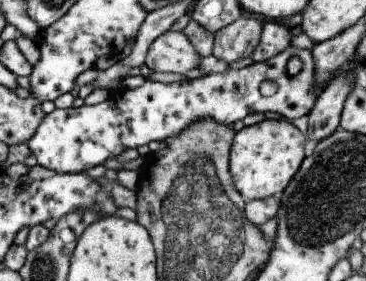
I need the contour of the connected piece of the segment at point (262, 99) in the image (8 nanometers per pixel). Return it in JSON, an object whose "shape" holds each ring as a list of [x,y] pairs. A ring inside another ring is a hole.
{"shape":[[[289,45],[267,60],[252,63],[238,70],[228,67],[221,73],[201,75],[198,78],[183,79],[174,83],[160,83],[147,79],[134,89],[119,88],[98,104],[53,109],[42,118],[41,124],[38,124],[33,136],[30,136],[26,143],[39,166],[62,174],[81,173],[92,166],[103,164],[109,158],[116,158],[125,149],[136,149],[151,140],[162,141],[177,136],[183,129],[197,121],[207,120],[222,125],[232,125],[251,112],[259,112],[259,114],[275,112],[289,120],[299,118],[311,110],[321,91],[322,88],[317,83],[314,84],[314,62],[310,50]],[[291,56],[297,56],[302,62],[298,74],[293,76],[285,69],[285,64]]]}

